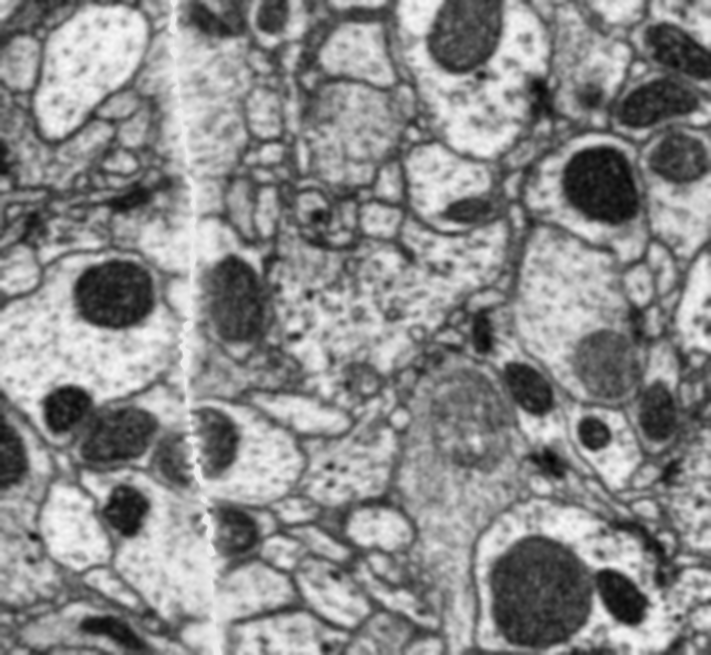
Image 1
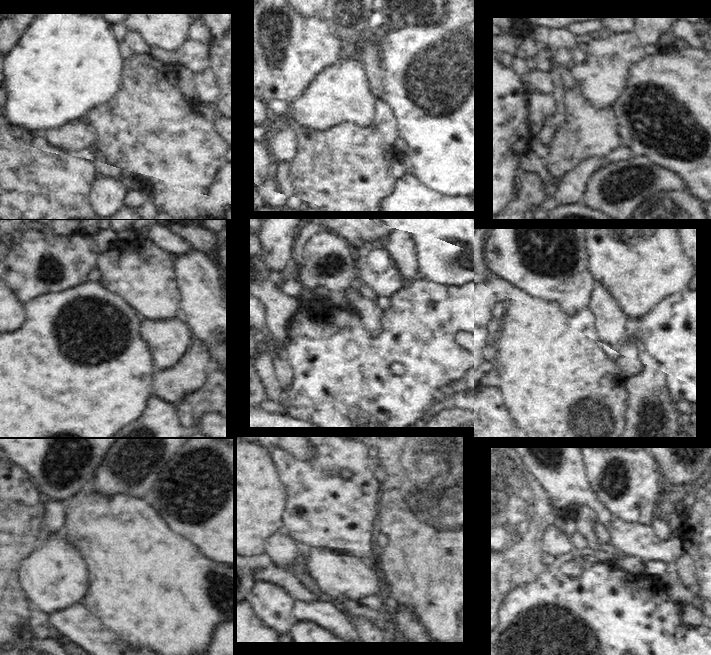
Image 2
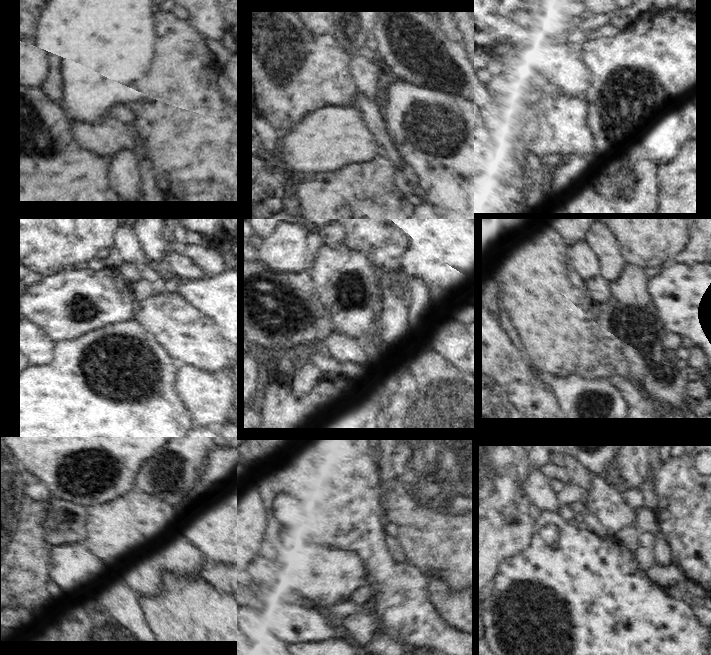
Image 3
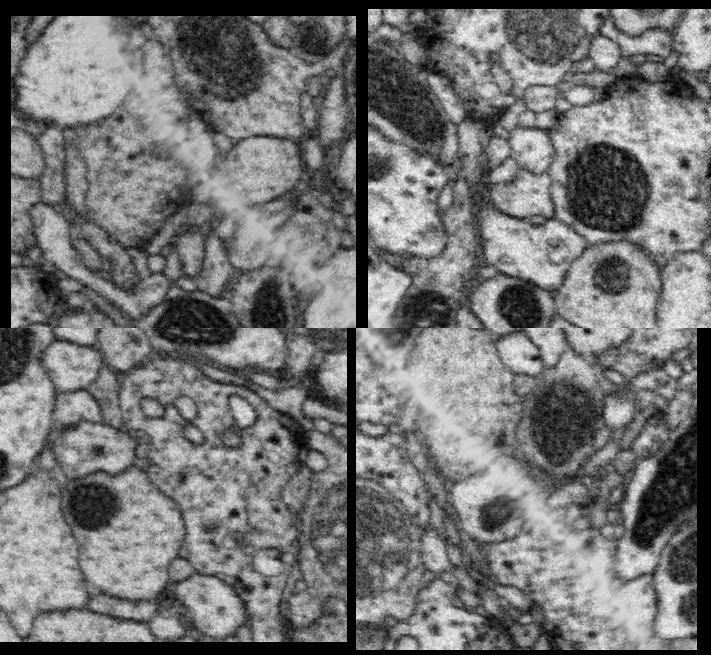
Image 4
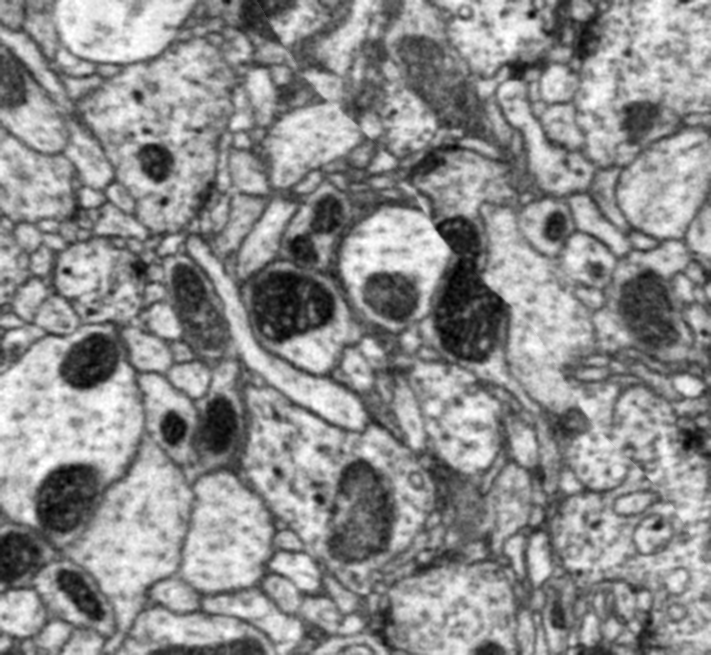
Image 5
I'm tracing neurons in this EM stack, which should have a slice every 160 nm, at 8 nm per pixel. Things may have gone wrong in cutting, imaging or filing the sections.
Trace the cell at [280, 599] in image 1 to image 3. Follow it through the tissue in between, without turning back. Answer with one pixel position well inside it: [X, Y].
[204, 629]

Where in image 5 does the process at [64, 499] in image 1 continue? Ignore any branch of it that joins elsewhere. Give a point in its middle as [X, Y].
[20, 613]

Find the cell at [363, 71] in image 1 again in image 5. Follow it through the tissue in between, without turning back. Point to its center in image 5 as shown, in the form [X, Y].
[304, 140]

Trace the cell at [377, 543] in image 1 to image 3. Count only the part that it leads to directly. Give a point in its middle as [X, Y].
[330, 576]

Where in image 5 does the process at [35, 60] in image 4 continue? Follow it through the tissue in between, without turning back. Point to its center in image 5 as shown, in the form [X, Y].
[124, 2]

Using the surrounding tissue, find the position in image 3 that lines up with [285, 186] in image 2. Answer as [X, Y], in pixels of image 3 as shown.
[309, 219]

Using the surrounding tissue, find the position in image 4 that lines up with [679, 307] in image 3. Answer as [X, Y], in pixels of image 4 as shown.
[609, 413]

